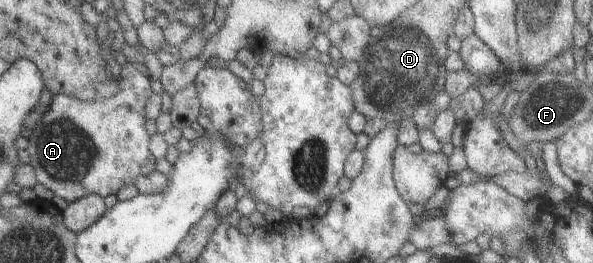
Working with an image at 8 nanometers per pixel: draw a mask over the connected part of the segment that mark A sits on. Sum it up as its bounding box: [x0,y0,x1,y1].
[27,63,155,203]

